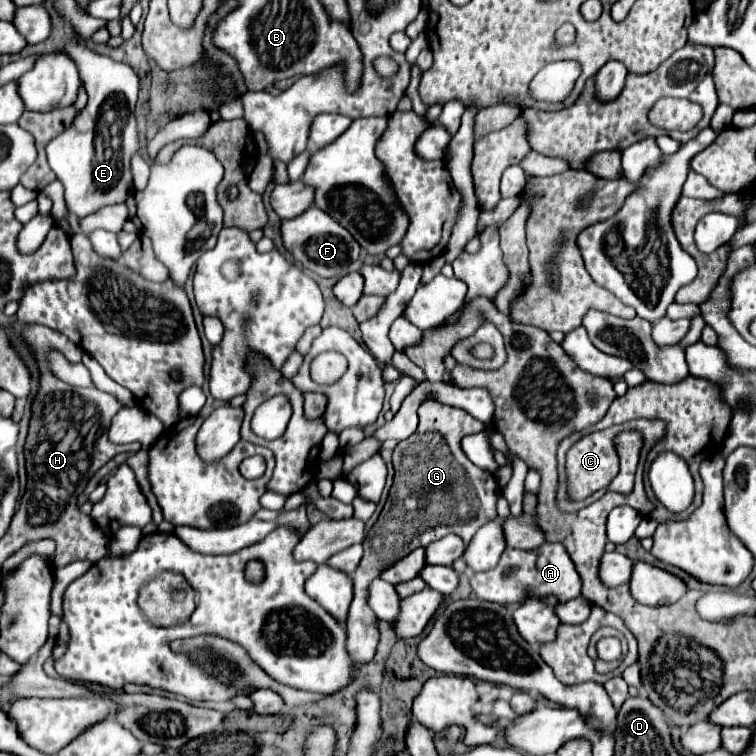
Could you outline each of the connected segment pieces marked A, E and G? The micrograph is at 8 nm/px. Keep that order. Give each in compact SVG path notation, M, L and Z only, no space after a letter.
M546 542L538 550L526 552L526 550L516 550L516 548L506 548L498 566L494 570L486 572L476 572L470 578L472 590L480 600L486 602L524 602L526 594L538 594L538 596L556 596L558 604L564 604L572 598L580 596L582 590L582 580L580 574L574 568L572 558L568 556L566 548L562 544L550 544Z
M72 26L64 52L76 62L80 76L86 80L88 104L68 130L46 146L46 154L50 168L64 186L68 212L84 218L102 206L124 202L132 192L130 158L138 152L138 128L134 118L134 106L138 100L138 76L128 64L116 62L110 56L102 56L90 50L80 34L72 30Z
M424 400L420 404L418 414L420 414L418 430L394 448L394 468L400 474L400 478L406 478L408 484L406 484L406 488L392 488L390 490L390 498L388 498L378 522L366 534L364 558L352 576L354 578L354 600L352 600L346 620L346 648L350 654L356 656L356 662L364 662L364 664L376 656L376 646L380 640L376 614L372 614L372 608L368 606L368 584L374 578L378 578L388 566L396 564L398 560L408 556L418 546L426 546L426 542L428 544L436 542L438 538L452 534L452 532L458 534L460 538L464 538L464 542L468 544L472 540L472 536L476 534L476 530L480 526L484 526L484 522L490 522L496 518L496 502L500 498L500 486L498 486L496 478L492 476L492 472L474 466L460 448L460 440L466 434L476 434L476 432L484 430L484 424L480 420L476 420L474 416L470 416L466 410L452 408L452 406L446 406L436 400Z

